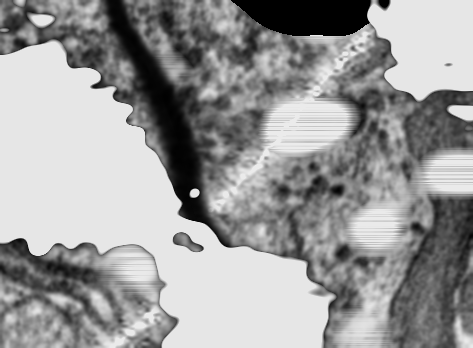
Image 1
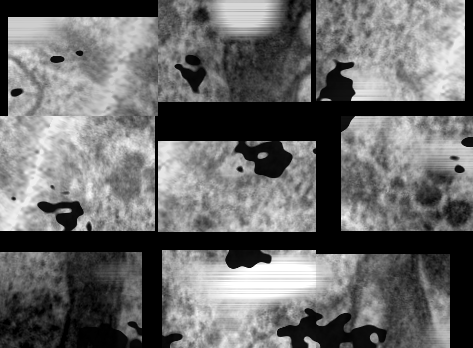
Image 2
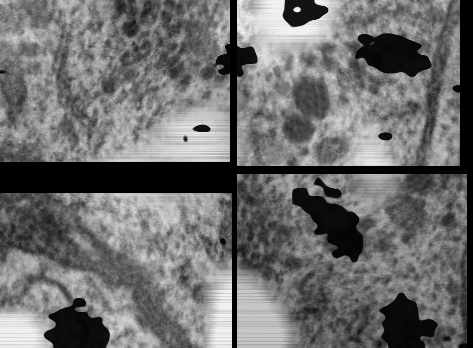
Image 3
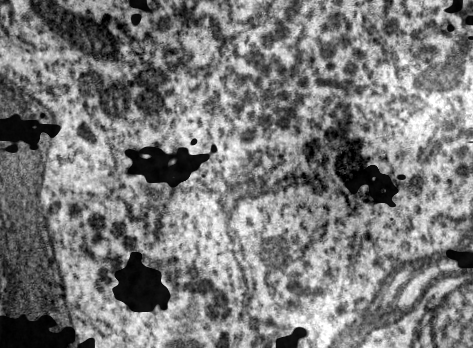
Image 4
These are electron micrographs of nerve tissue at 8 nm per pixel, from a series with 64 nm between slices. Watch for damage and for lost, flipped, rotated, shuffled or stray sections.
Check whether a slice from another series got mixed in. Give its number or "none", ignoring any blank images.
none

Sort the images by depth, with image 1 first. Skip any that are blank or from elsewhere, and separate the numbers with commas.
1, 4, 2, 3

